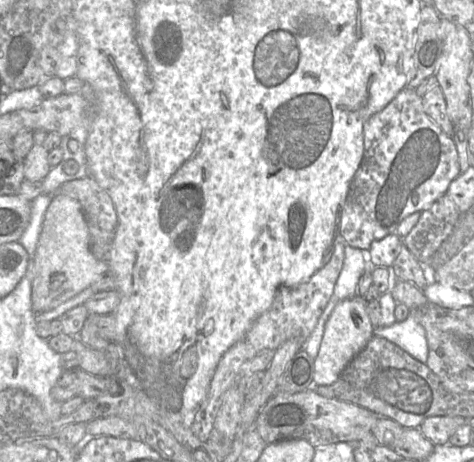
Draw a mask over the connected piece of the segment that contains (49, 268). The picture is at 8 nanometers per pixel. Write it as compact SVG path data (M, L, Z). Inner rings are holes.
M54 194L34 254L33 311L45 312L56 308L105 274L109 274L108 263L96 259L89 248L89 230L80 203L67 195Z

